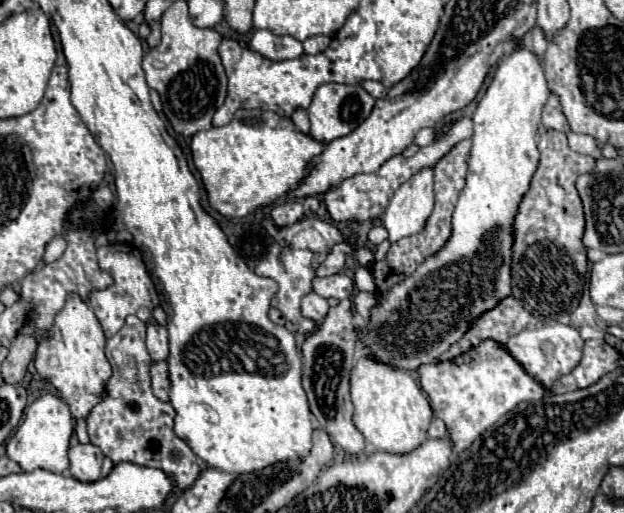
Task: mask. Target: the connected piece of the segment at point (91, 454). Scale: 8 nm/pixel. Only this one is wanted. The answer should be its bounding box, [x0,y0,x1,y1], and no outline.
[70,444,104,482]

